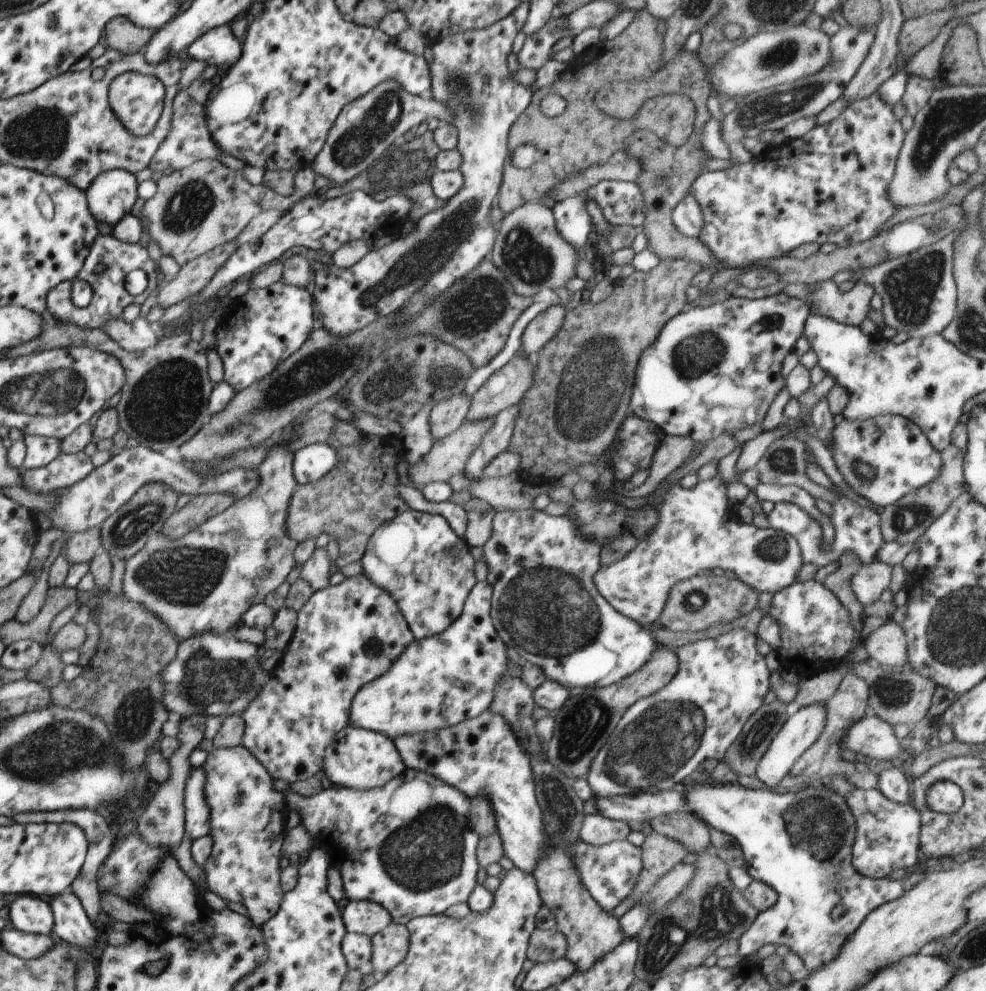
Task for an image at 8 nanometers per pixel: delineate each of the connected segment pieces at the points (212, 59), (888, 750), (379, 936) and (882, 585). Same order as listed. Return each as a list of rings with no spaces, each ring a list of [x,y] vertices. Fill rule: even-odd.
[[[229,25],[210,29],[196,38],[187,51],[193,60],[206,60],[208,66],[221,67],[221,74],[228,72],[243,56],[243,46],[240,46],[240,40],[234,36]]]
[[[869,708],[864,718],[854,722],[842,734],[838,744],[842,750],[851,750],[869,759],[893,761],[902,755],[902,744],[892,727]]]
[[[390,923],[384,930],[371,937],[372,974],[386,974],[395,969],[406,958],[410,946],[410,932],[407,925]]]
[[[872,562],[872,564],[861,565],[856,574],[850,580],[850,586],[856,594],[856,598],[864,605],[874,604],[880,595],[890,584],[892,576],[890,564]]]

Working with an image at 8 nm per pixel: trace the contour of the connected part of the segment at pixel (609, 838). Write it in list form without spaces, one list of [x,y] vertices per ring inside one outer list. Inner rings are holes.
[[[600,813],[586,815],[584,838],[588,844],[602,846],[614,841],[627,840],[630,833],[627,822],[606,818]]]

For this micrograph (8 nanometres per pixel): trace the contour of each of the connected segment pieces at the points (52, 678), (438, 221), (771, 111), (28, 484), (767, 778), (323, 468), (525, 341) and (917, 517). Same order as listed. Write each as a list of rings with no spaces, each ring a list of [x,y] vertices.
[[[47,643],[43,646],[40,660],[27,670],[26,679],[43,683],[44,686],[52,689],[63,680],[63,670],[66,670],[68,665],[63,662],[60,650],[56,650],[51,643]]]
[[[524,2],[512,14],[488,28],[456,33],[432,46],[434,59],[430,66],[429,94],[438,102],[444,102],[452,110],[452,116],[456,116],[453,124],[460,130],[457,149],[462,155],[459,168],[464,176],[462,188],[456,196],[445,200],[446,206],[412,221],[408,232],[394,234],[388,244],[378,243],[354,266],[342,270],[330,262],[323,264],[320,270],[314,270],[314,307],[322,314],[322,324],[330,334],[348,336],[372,324],[376,318],[402,308],[446,264],[472,230],[489,218],[508,156],[510,126],[532,102],[532,94],[552,85],[568,68],[568,63],[553,58],[537,70],[532,87],[512,80],[508,56],[514,38],[523,30],[529,6],[529,2]]]
[[[856,26],[840,27],[837,34],[830,37],[830,62],[820,70],[818,74],[812,74],[802,81],[781,84],[766,90],[755,91],[752,94],[742,96],[737,100],[737,105],[732,112],[726,114],[720,126],[722,140],[729,148],[730,156],[734,162],[750,163],[752,154],[744,148],[744,138],[756,138],[768,136],[772,131],[778,131],[796,122],[801,118],[812,118],[822,112],[824,108],[842,97],[844,88],[854,74],[858,72],[862,62],[866,58],[870,47],[875,40],[875,34],[870,27],[857,28]]]
[[[84,451],[60,453],[50,465],[25,470],[20,468],[22,486],[32,493],[51,493],[64,490],[70,484],[83,481],[94,470],[92,460]]]
[[[810,704],[810,706],[801,707],[794,714],[788,717],[784,726],[778,731],[774,740],[768,746],[768,750],[758,763],[755,775],[764,784],[764,788],[772,790],[778,786],[784,775],[788,774],[788,770],[794,766],[794,762],[802,756],[802,753],[820,738],[824,726],[826,726],[826,712],[825,704]]]
[[[318,443],[305,446],[294,453],[292,470],[298,485],[316,482],[338,464],[337,450],[329,444]]]
[[[552,304],[548,310],[544,310],[531,320],[522,334],[522,348],[519,352],[524,352],[528,357],[537,356],[560,330],[568,309],[569,307],[561,304]]]
[[[954,444],[941,451],[942,468],[936,478],[930,480],[930,484],[924,484],[918,490],[906,494],[894,504],[882,507],[880,511],[880,528],[885,542],[896,541],[907,545],[914,543],[928,530],[928,527],[937,519],[948,506],[963,492],[969,490],[968,482],[964,478],[963,464],[965,452],[956,448]]]

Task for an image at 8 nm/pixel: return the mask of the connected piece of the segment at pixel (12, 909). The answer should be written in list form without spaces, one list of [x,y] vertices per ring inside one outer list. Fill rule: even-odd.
[[[20,895],[8,906],[10,926],[27,933],[54,933],[55,915],[48,899]]]

